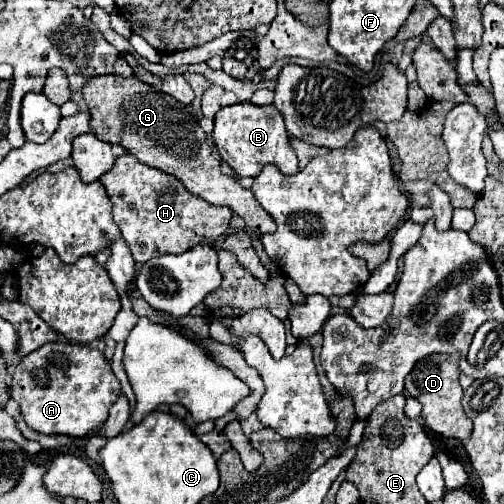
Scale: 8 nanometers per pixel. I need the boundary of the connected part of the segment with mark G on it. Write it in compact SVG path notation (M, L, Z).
M94 76L84 84L82 92L90 110L90 128L100 140L120 144L136 160L176 176L192 194L210 204L230 206L234 214L246 220L246 226L254 234L276 232L276 222L264 212L264 208L260 208L260 204L256 204L252 192L242 188L236 178L220 172L220 162L210 154L212 148L206 140L206 132L184 104L136 76Z

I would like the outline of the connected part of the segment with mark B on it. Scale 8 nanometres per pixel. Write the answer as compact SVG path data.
M240 102L232 106L224 106L214 116L214 144L222 156L222 160L238 174L238 176L258 176L260 168L266 164L278 166L284 174L298 172L298 160L294 150L290 148L288 132L284 128L282 114L270 106L256 106L250 102Z

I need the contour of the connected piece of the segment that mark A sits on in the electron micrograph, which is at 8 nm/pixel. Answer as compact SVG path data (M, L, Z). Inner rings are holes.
M72 342L44 344L20 360L10 384L30 428L42 434L88 436L108 420L108 410L120 394L120 382L102 352Z

